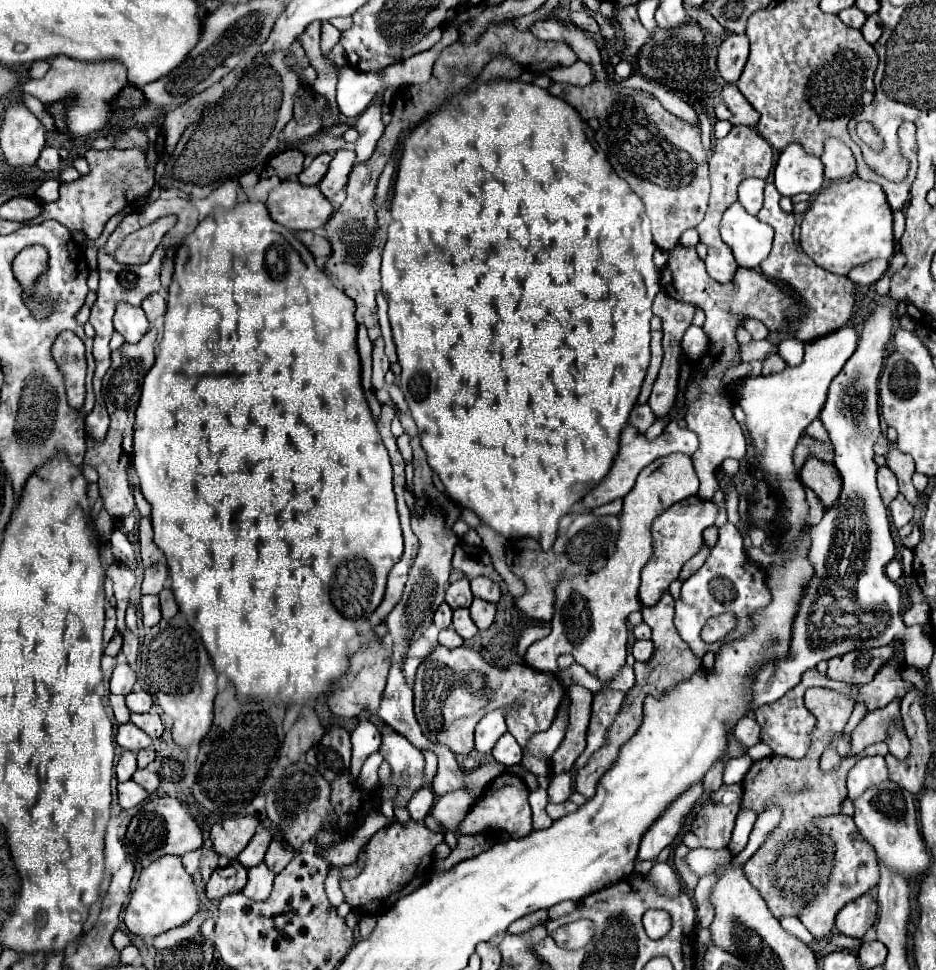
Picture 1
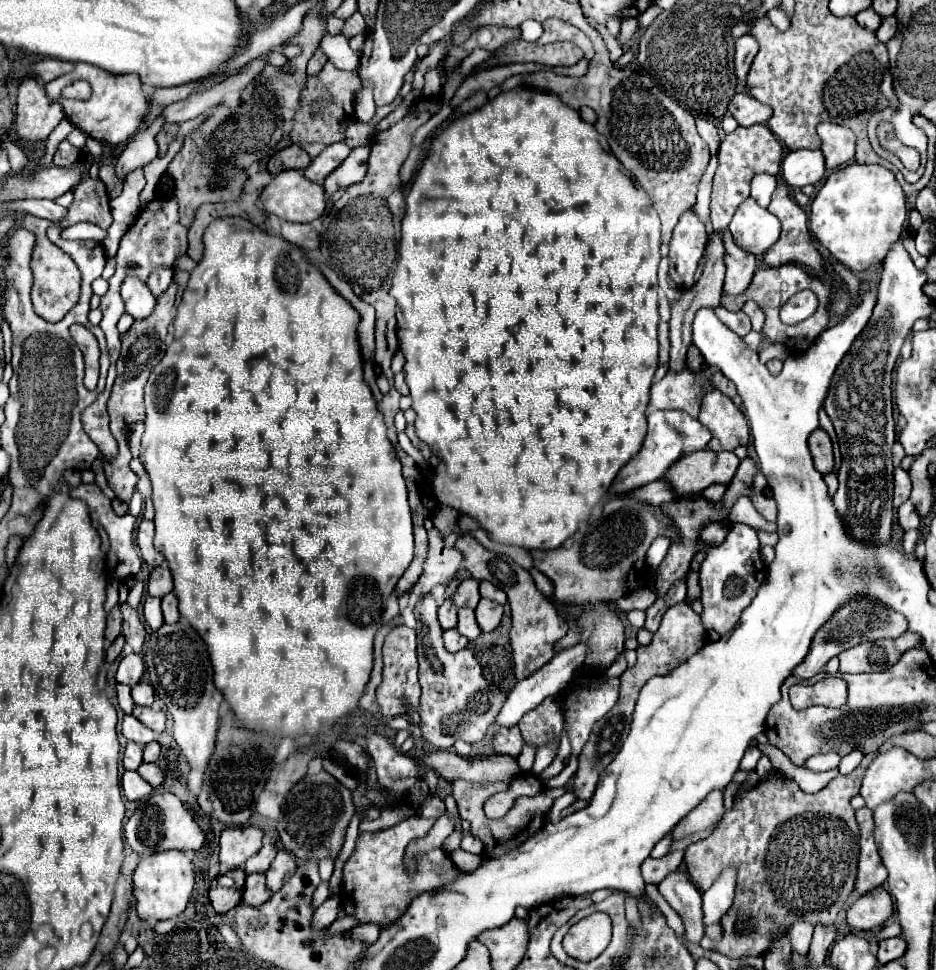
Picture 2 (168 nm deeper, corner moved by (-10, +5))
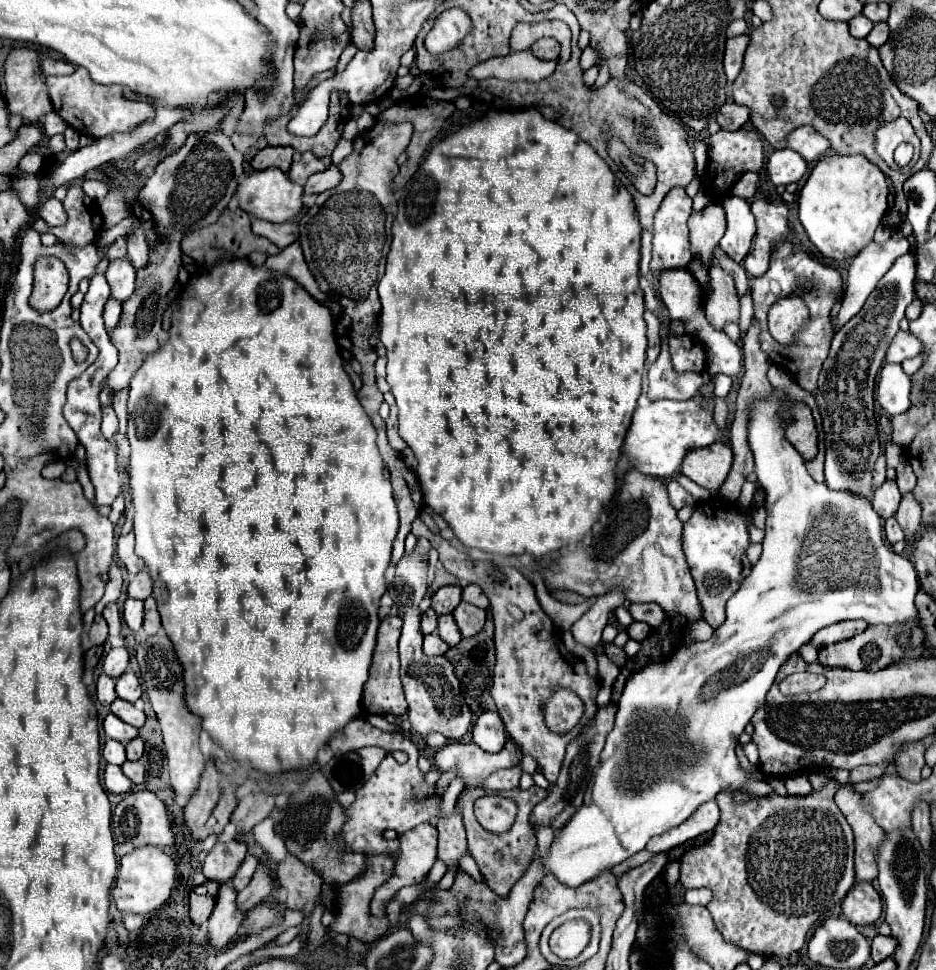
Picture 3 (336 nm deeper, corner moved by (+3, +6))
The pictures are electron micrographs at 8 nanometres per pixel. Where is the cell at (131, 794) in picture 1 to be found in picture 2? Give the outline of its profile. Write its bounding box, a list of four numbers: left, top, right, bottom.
[122,770,152,800]

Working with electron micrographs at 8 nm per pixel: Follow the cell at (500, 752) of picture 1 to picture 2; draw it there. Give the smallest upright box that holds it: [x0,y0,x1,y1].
[494,726,522,756]

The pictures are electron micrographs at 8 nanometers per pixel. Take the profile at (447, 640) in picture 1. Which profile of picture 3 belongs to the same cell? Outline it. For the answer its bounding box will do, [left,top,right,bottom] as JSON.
[423,633,449,655]

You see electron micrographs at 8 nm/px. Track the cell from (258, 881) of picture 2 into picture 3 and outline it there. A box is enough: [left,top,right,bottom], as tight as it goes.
[209,885,243,949]

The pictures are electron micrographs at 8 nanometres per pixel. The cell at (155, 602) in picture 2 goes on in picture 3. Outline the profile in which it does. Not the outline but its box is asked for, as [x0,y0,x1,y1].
[123,599,143,631]

